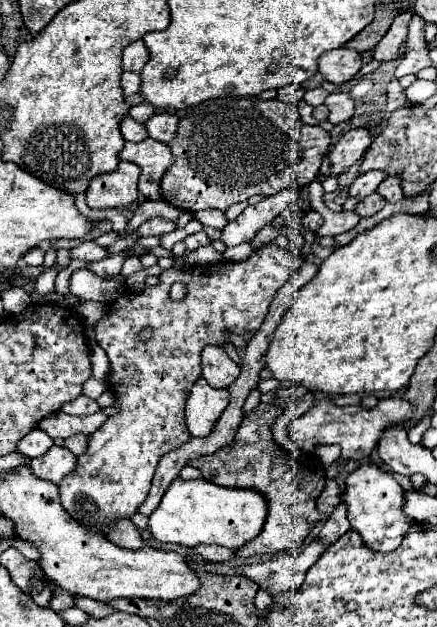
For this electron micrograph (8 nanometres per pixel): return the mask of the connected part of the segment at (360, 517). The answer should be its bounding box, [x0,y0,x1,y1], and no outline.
[341,463,411,553]

